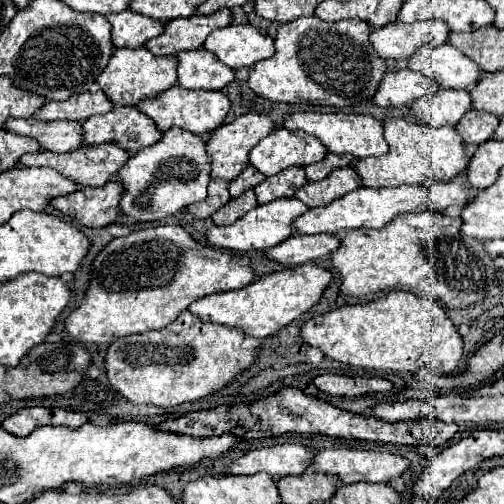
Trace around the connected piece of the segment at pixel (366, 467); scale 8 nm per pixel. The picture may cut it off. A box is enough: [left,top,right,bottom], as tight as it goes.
[312,449,410,483]

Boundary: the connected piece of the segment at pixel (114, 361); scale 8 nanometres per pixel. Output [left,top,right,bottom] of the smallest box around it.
[104,311,256,407]

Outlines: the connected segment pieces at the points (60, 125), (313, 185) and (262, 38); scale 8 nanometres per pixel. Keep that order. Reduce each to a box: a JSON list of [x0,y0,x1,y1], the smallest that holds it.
[[4,119,82,153],[294,167,360,207],[202,25,276,69]]

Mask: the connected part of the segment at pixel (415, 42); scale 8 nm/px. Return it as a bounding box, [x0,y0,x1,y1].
[370,21,448,59]

